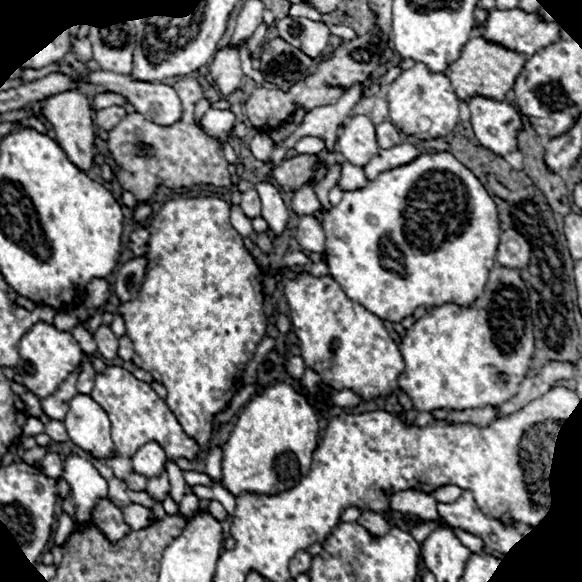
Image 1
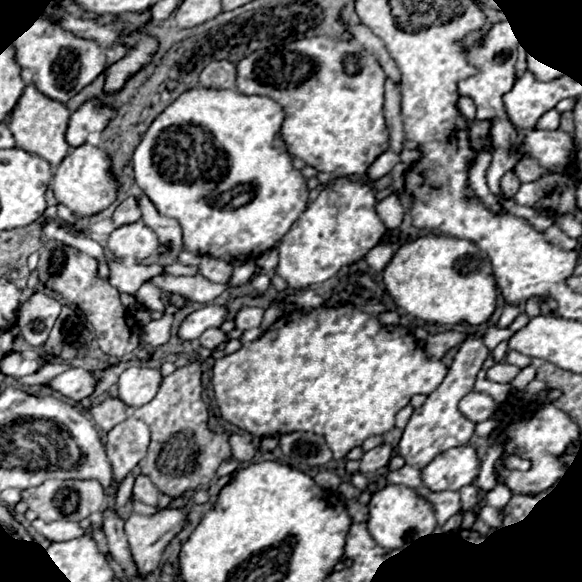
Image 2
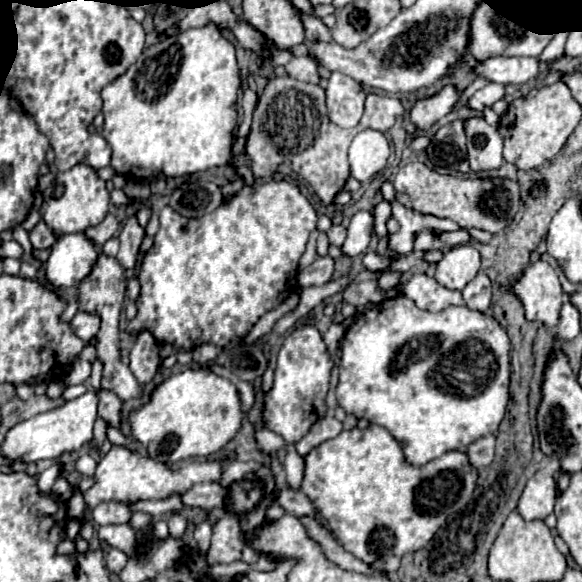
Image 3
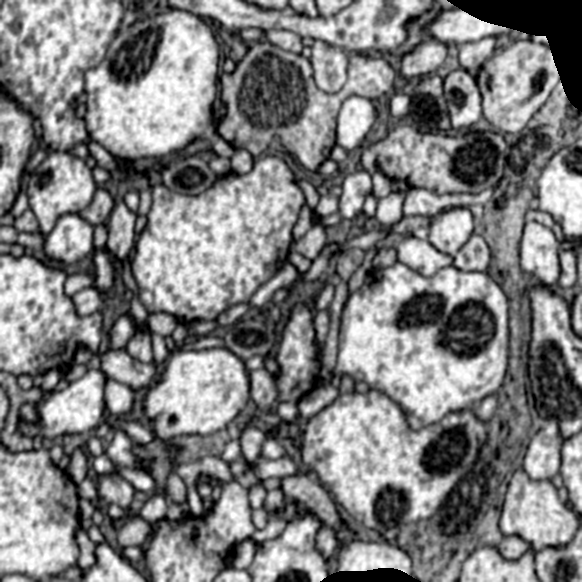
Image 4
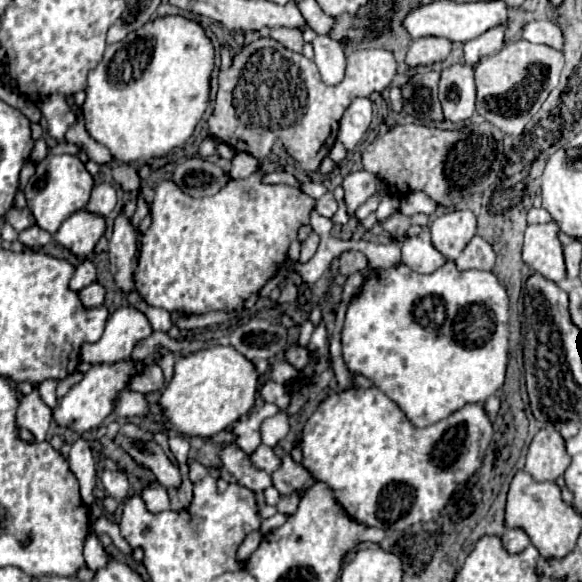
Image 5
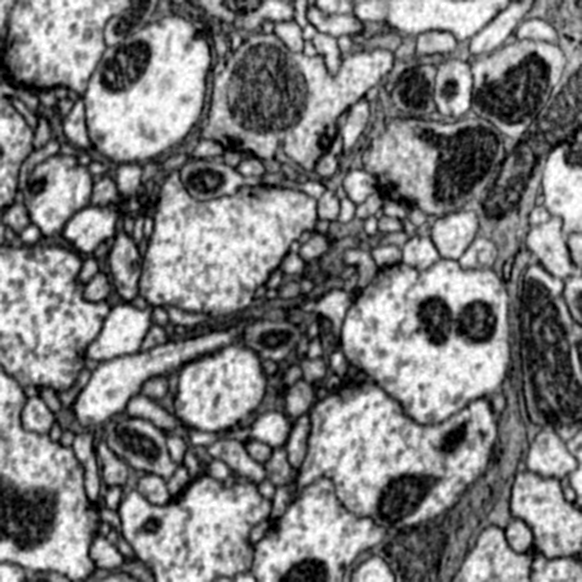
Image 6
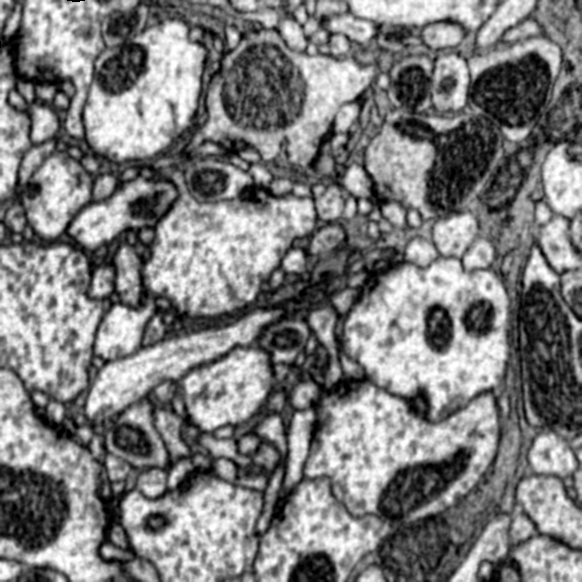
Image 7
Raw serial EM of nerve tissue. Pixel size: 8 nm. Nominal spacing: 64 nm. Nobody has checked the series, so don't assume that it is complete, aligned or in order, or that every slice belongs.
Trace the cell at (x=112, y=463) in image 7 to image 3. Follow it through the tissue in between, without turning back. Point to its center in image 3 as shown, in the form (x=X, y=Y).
(x=107, y=513)

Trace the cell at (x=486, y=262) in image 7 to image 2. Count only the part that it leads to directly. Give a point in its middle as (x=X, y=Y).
(x=127, y=211)

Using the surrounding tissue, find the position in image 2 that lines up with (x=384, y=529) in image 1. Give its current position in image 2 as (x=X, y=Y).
(x=517, y=161)

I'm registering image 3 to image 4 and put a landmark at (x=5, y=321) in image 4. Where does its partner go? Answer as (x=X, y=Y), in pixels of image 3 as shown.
(x=10, y=334)

